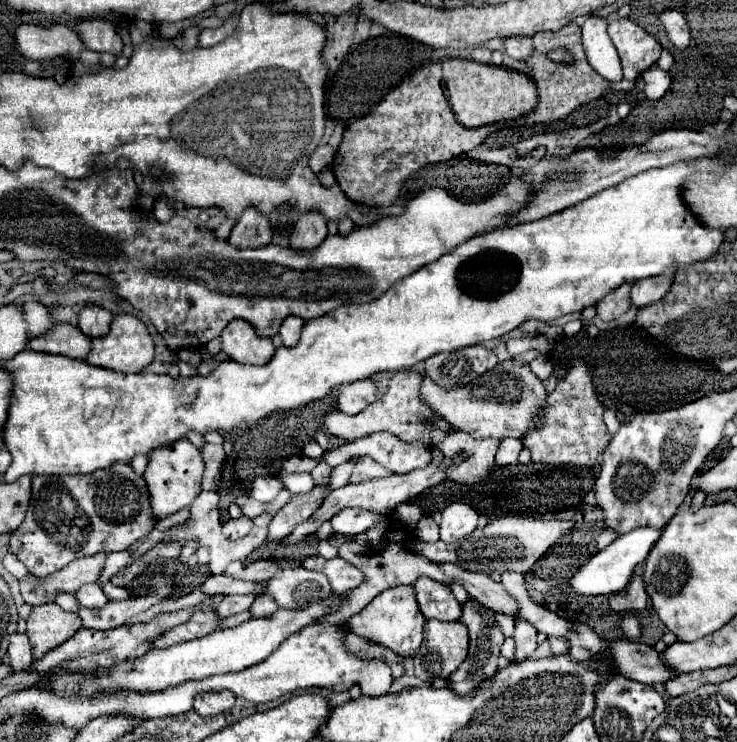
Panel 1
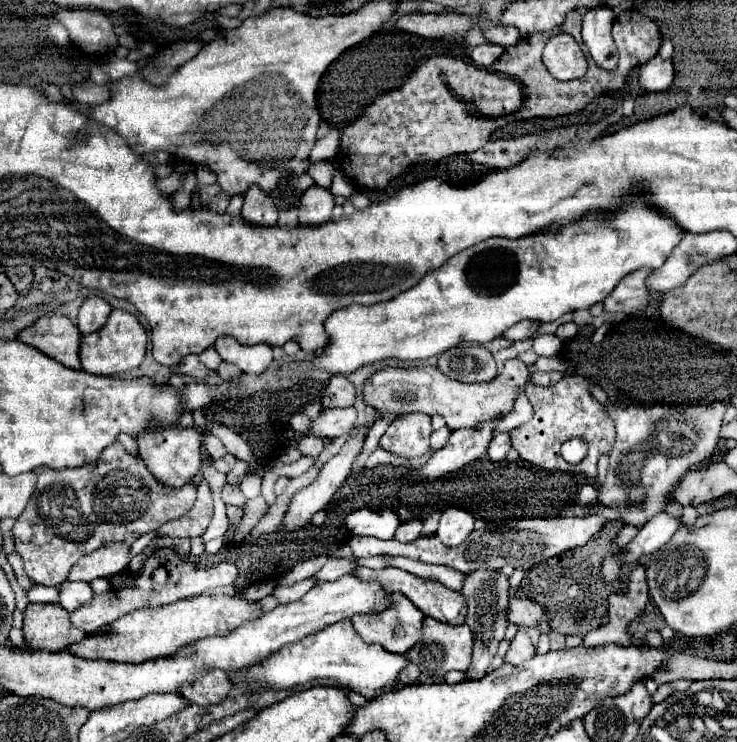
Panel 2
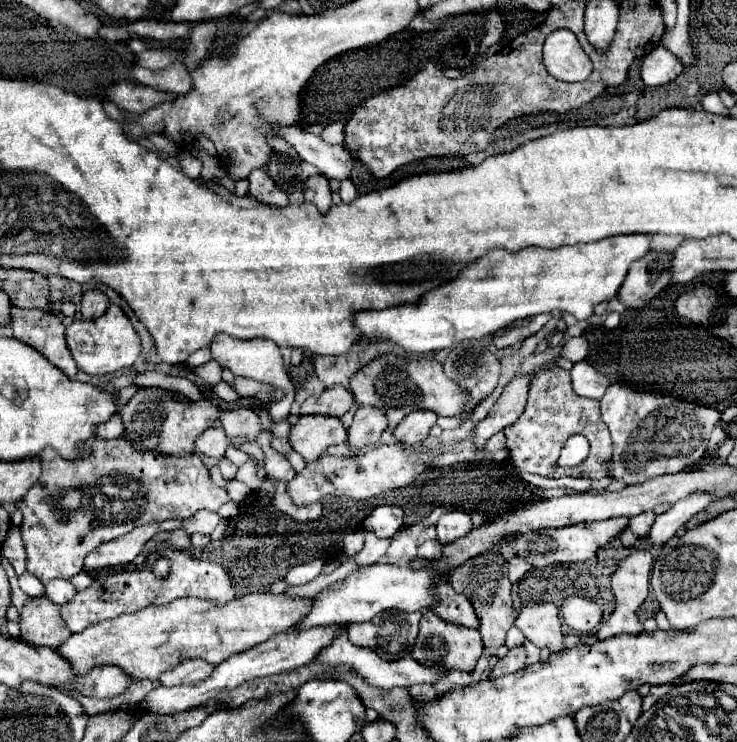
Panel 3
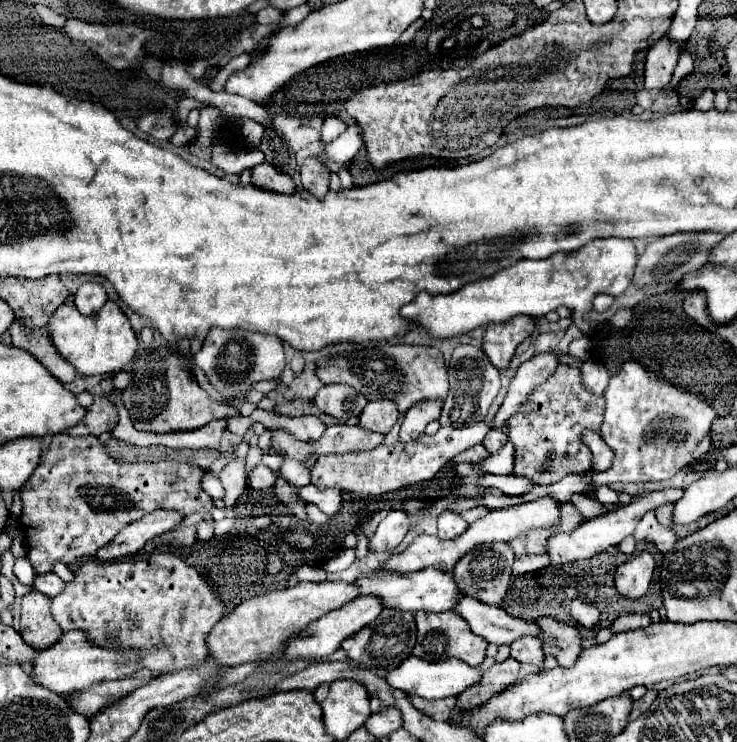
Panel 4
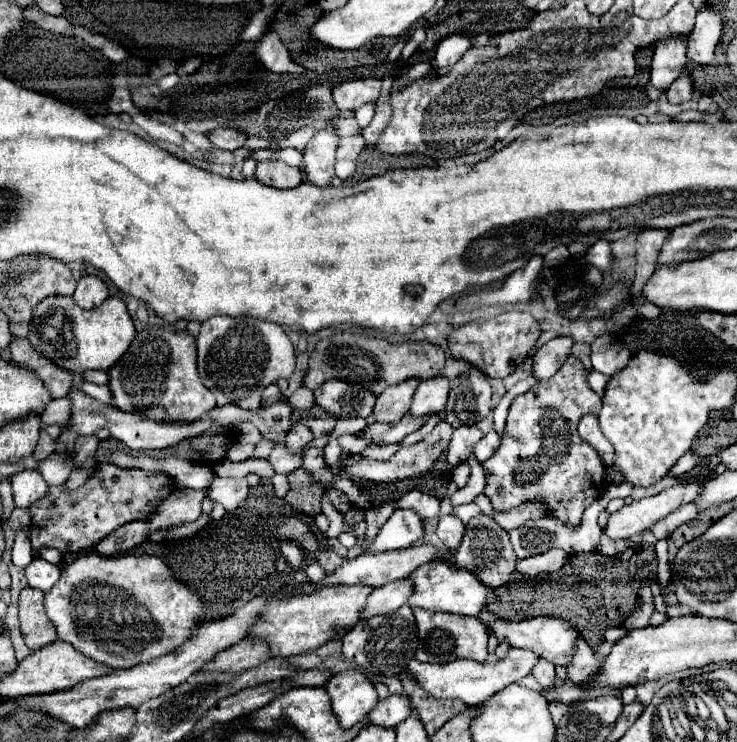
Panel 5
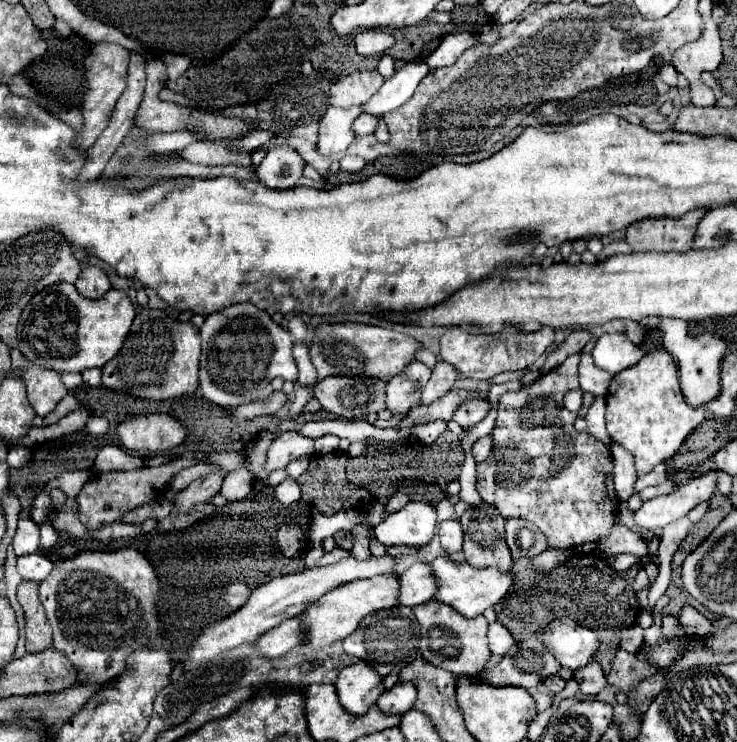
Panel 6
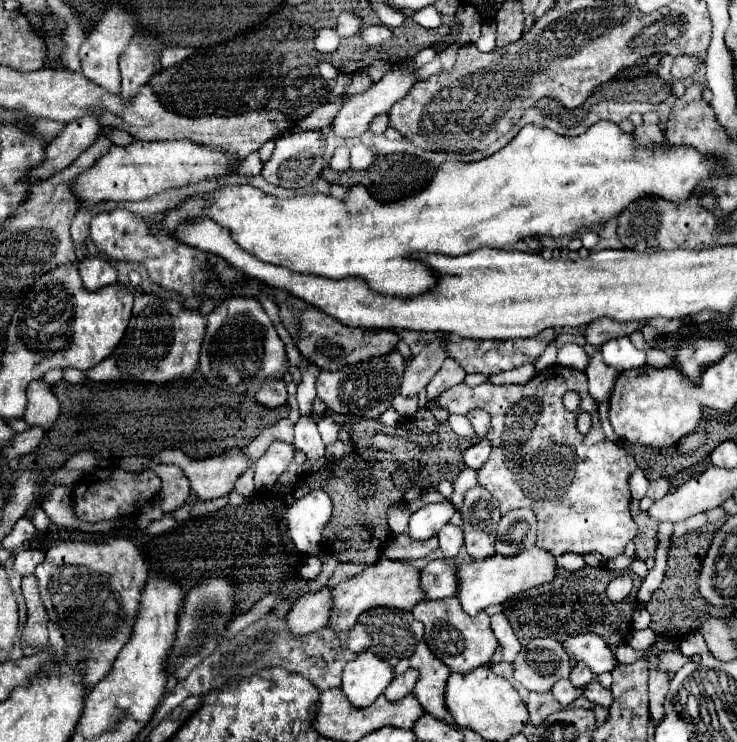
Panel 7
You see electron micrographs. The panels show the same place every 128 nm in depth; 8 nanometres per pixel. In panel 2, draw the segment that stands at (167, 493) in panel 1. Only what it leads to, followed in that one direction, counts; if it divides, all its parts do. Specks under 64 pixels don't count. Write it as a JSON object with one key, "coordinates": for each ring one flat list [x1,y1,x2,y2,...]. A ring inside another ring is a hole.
{"coordinates":[[198,426,194,428,170,428,164,432,148,432,148,436,142,436,138,442,140,448,140,458,144,460,146,468,150,474,164,484,166,488,182,488,188,484,200,470,200,430]]}

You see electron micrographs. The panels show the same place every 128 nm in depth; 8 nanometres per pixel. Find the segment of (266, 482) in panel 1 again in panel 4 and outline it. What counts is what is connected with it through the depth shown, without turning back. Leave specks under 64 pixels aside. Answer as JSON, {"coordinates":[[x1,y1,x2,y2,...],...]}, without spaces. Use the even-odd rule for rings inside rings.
{"coordinates":[[206,472,206,476,204,476,204,488,208,490,208,494,212,496,212,498,224,498,224,488,222,488,222,484,220,484,220,480,218,478,214,478,214,476,210,476,208,472]]}

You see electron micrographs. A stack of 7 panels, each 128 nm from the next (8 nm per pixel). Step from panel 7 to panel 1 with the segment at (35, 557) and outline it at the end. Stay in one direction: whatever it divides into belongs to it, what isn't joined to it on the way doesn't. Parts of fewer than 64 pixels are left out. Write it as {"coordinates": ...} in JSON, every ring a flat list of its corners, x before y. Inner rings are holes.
{"coordinates":[[86,584,80,592,76,592,76,596,86,608,104,608,110,602,98,584]]}

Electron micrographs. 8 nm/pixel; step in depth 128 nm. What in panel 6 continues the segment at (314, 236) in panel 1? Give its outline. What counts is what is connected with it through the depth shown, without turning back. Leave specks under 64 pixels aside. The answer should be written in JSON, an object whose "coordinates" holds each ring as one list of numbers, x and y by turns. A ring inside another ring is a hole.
{"coordinates":[[362,106,356,108,328,108,324,118,320,120,318,130,318,154,320,156,336,156,338,152,346,150,350,142,354,140,352,122,356,116,360,116]]}

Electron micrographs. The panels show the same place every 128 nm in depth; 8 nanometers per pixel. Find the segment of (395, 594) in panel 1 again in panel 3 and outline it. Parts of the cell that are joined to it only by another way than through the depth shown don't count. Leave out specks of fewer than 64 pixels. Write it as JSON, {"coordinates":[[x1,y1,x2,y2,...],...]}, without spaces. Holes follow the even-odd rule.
{"coordinates":[[392,610,386,612,386,624,350,624,348,638,356,646,376,648,384,660,398,660,410,654,418,636,420,618,422,612]]}

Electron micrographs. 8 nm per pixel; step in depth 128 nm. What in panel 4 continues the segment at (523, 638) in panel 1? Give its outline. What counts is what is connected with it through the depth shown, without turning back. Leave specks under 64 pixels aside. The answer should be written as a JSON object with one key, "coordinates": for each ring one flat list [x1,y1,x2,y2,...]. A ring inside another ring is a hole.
{"coordinates":[[508,658,504,662,496,662,490,670,484,672,484,676,478,684,474,684,472,688,468,688,464,694,458,696,458,704,452,710,452,716,448,722,454,724,454,720,458,718,458,714,462,710,480,706,480,702,486,702,494,694,498,694,504,688,508,688,510,684,514,684,518,680,518,672,520,672,520,662,516,662,514,658]]}

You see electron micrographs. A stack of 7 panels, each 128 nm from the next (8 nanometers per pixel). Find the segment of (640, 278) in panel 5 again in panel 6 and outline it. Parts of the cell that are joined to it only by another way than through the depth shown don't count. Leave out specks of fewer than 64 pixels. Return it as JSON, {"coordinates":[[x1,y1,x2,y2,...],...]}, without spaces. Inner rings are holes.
{"coordinates":[[690,212,680,220,642,220,642,224,628,228,626,240,632,252,686,252,692,248,692,236,700,216,704,216,704,212]]}

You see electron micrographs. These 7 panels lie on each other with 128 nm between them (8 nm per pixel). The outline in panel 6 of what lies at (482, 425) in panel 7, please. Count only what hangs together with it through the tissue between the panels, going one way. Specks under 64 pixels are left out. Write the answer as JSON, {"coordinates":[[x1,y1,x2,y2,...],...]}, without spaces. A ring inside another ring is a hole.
{"coordinates":[[468,398,464,400,452,414,452,420,458,422,460,426,474,426,478,424,490,410,488,400,482,398]]}

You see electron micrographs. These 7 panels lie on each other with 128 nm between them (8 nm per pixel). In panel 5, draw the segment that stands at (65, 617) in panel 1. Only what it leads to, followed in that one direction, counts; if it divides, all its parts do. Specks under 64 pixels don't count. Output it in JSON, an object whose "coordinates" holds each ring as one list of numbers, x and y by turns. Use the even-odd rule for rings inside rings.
{"coordinates":[[30,586,20,594,20,630,30,650,40,650,58,638,44,610,44,592]]}

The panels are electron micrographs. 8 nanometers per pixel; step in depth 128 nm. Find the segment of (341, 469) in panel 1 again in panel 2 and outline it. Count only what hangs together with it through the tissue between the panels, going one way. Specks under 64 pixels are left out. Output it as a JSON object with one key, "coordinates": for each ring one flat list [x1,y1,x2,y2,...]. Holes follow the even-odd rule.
{"coordinates":[[516,358,508,360,502,372,494,380,478,382,478,384,462,384,456,380,448,380,448,376,444,376,438,368,410,368,410,370,386,368,386,370,376,372,372,376,372,382,370,380,366,382,362,400,378,408,382,412,382,420,374,422,372,428,368,430,364,446,352,464,352,472,360,472,366,466,368,456,378,448,380,436,386,432,386,426,394,418,402,414,410,414,410,412,424,412,428,416,434,416,434,414,442,416,452,430,478,428,486,422,502,420,506,414,510,414,518,398,518,392,524,390,524,386,528,384,528,378,530,378,528,366]]}

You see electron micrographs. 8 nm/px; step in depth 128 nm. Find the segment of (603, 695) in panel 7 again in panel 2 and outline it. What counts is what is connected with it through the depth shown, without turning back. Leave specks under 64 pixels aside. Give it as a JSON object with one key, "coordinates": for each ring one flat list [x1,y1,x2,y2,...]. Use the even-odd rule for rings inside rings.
{"coordinates":[[512,596,508,600,508,620,518,626,536,626,540,632,550,634,550,620,546,616,546,610,532,600]]}

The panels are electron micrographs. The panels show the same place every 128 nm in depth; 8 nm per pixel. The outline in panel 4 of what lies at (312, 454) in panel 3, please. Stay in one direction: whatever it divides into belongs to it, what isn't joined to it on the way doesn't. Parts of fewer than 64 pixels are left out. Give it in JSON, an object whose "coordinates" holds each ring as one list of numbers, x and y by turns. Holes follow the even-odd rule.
{"coordinates":[[278,416,278,428,294,434,302,442,318,442,326,432,326,424,318,416]]}

